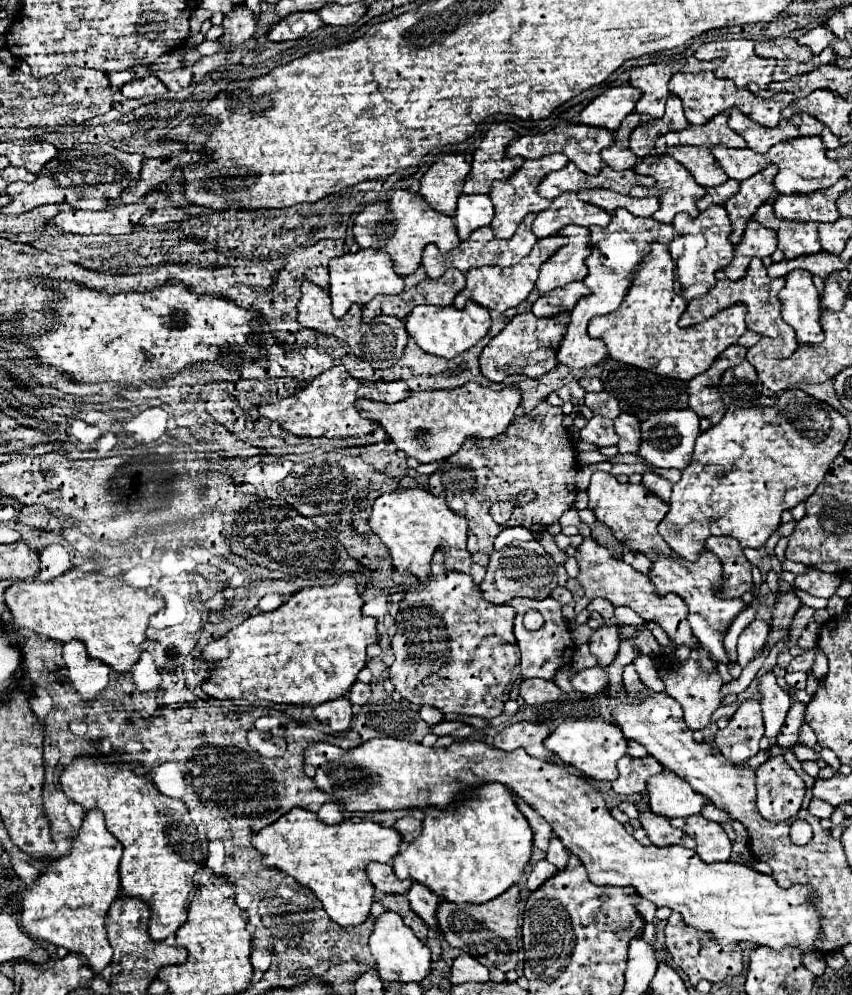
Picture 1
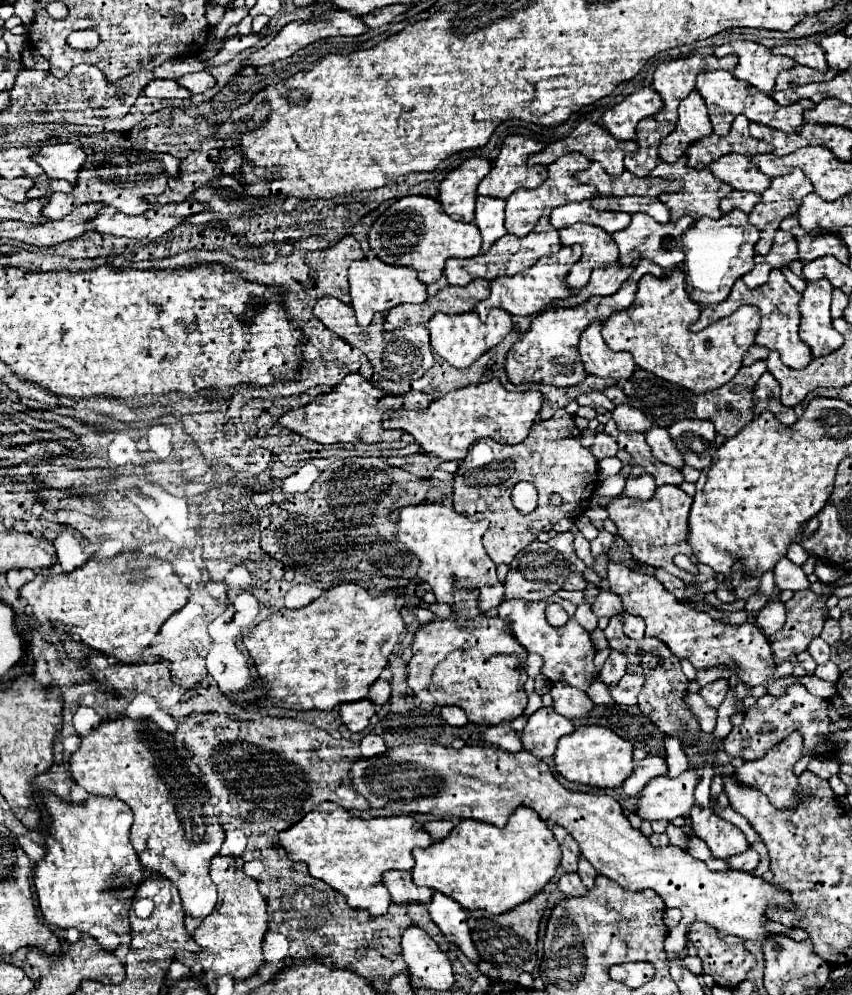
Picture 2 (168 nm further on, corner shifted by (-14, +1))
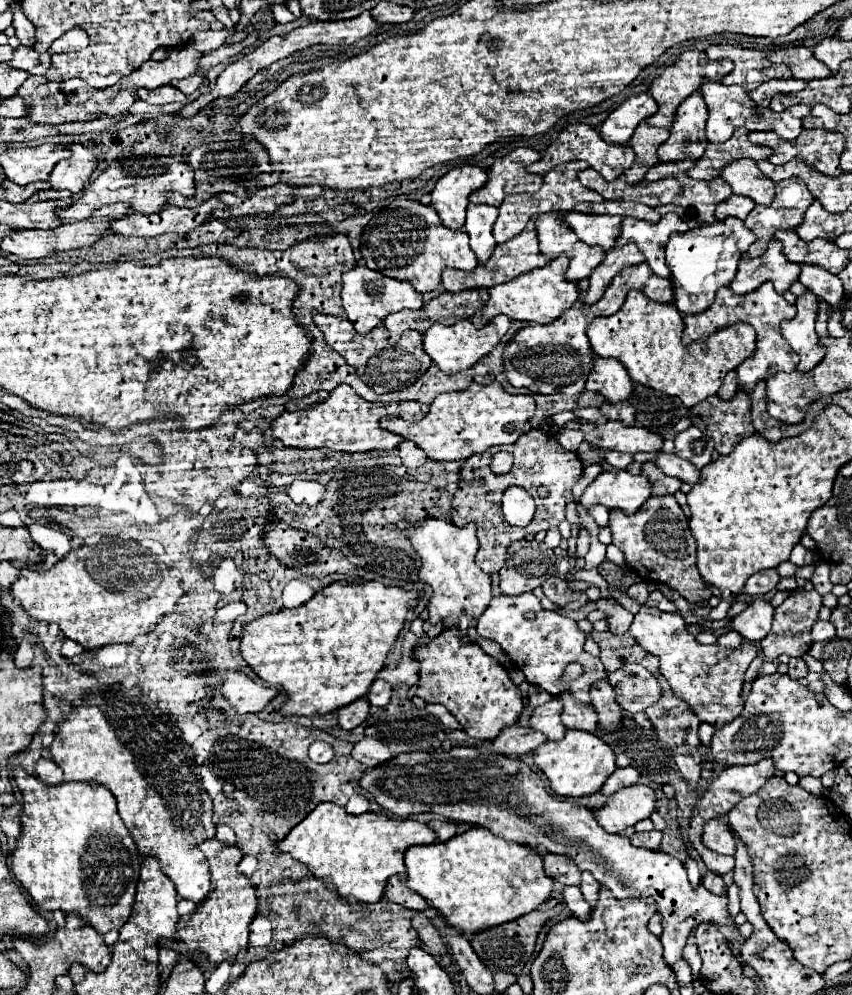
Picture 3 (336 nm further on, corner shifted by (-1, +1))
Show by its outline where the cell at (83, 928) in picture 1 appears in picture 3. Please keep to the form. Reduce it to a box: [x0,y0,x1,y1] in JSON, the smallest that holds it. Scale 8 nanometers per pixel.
[13,769,141,935]

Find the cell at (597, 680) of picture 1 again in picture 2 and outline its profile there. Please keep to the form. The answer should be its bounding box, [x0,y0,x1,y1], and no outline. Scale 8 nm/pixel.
[610,673,644,705]

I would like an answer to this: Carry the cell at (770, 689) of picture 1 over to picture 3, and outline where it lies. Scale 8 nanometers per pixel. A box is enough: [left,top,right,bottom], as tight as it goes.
[627,582,759,727]

